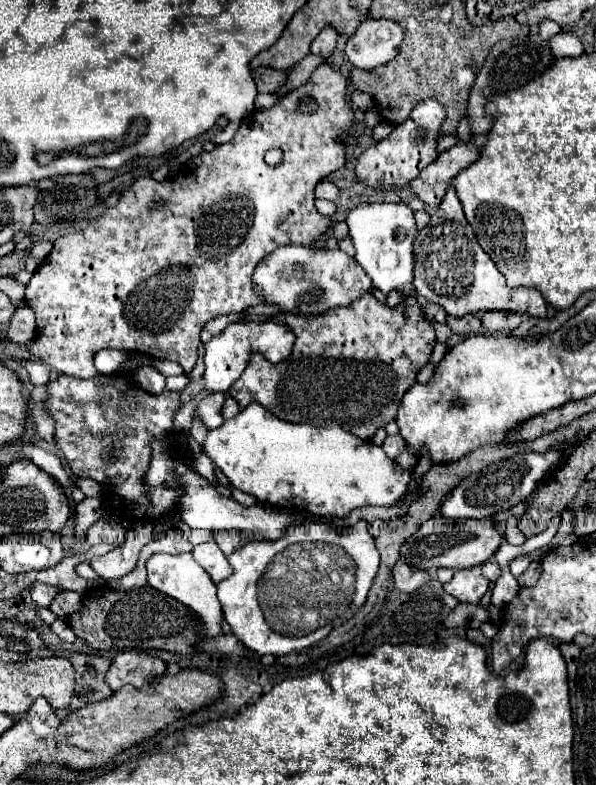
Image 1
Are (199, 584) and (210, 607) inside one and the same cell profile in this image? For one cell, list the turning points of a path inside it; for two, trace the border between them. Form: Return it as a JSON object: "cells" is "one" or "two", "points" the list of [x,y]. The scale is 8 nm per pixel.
{"cells":"one","points":[[203,596]]}

